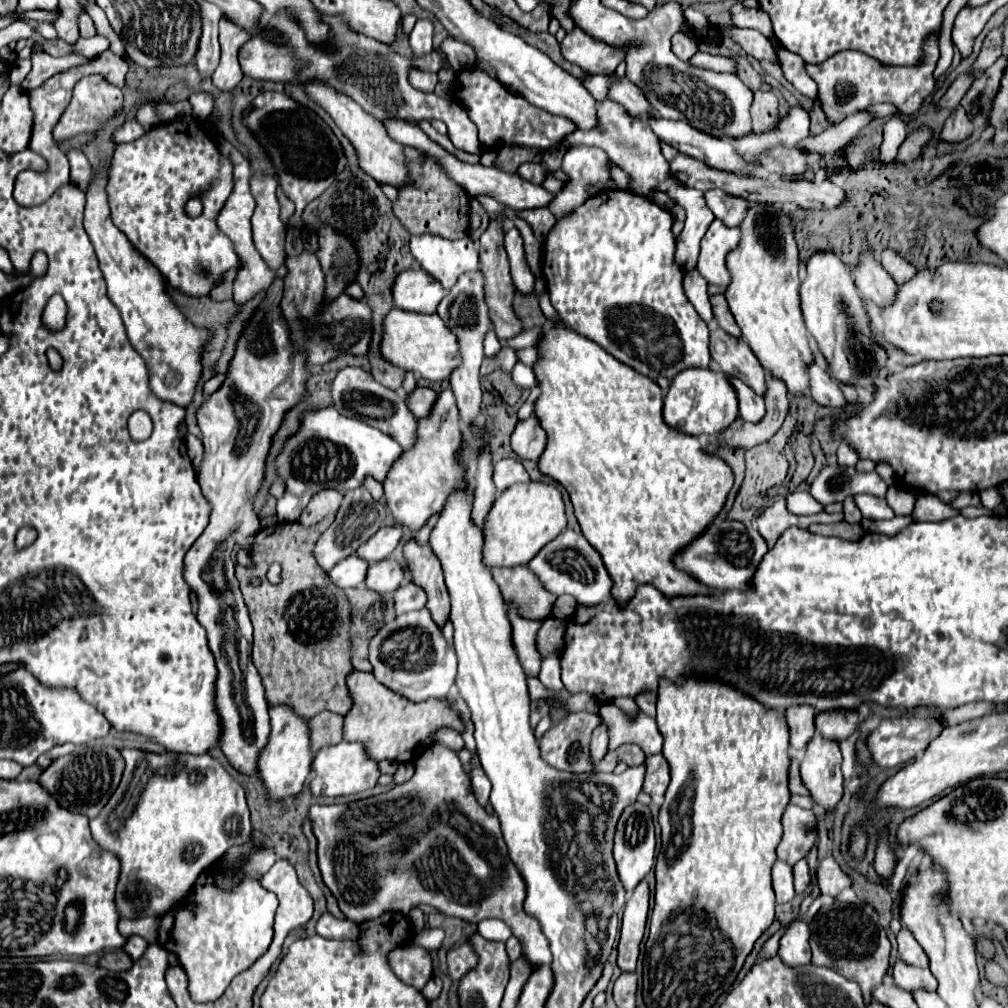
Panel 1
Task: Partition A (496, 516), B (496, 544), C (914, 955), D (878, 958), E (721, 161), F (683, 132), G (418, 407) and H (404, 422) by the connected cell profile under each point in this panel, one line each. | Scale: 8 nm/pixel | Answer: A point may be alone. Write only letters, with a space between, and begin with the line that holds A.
A B
C
D
E F
G
H

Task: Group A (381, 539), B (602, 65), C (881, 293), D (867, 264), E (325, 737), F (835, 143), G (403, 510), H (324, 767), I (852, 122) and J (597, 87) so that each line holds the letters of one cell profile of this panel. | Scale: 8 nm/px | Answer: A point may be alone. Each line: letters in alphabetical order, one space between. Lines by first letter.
A
B
C D
E
F I
G
H
J

